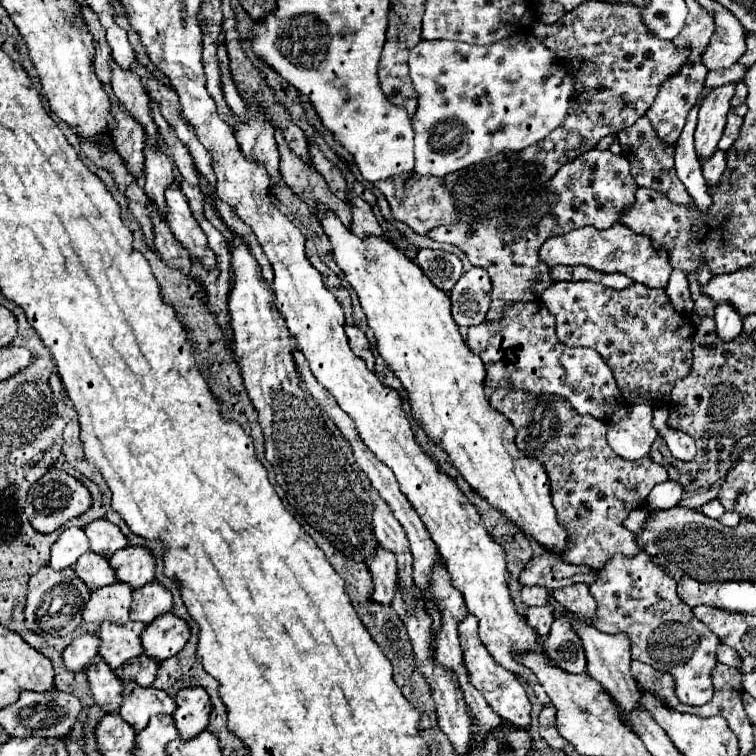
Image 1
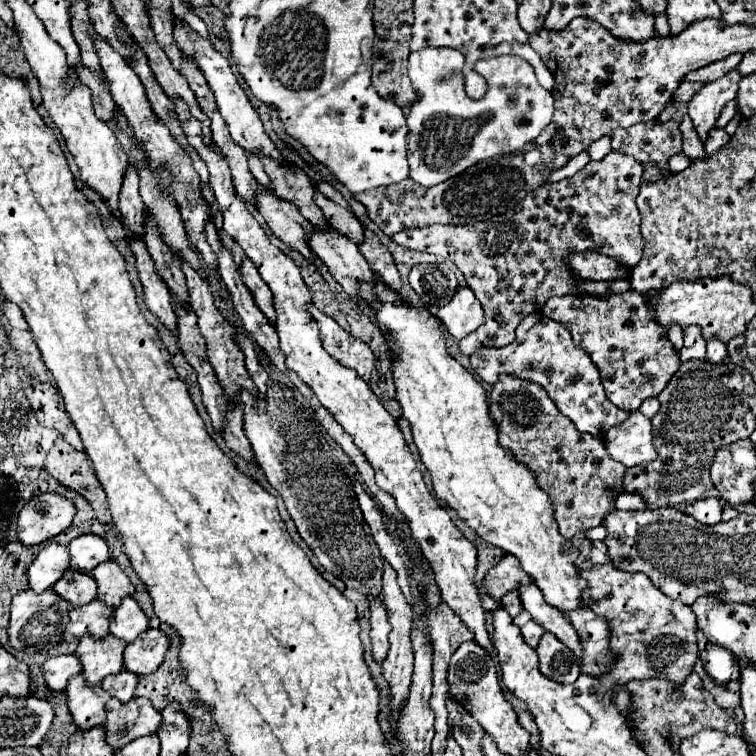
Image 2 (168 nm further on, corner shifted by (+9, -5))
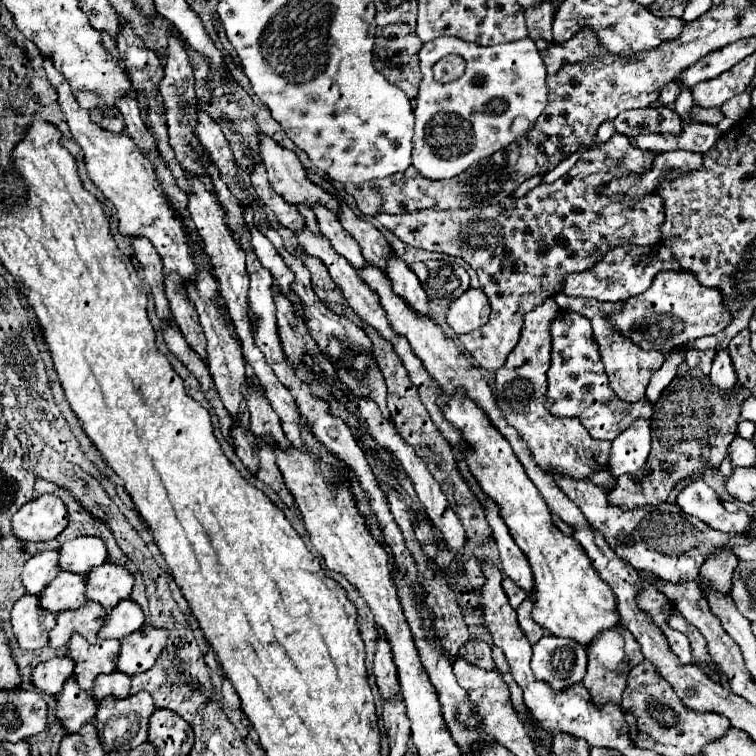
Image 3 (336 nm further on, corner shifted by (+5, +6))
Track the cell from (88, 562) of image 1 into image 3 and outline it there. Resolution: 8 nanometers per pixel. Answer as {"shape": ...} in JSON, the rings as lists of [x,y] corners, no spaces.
{"shape":[[[61,570],[39,594],[39,608],[49,610],[53,614],[75,610],[87,602],[83,596],[83,588],[85,576],[75,576],[73,572]]]}

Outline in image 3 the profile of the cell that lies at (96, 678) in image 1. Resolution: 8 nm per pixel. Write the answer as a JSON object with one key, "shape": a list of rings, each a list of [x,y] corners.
{"shape":[[[69,678],[57,696],[57,718],[61,720],[67,734],[77,732],[85,722],[95,718],[97,702],[87,692],[77,688],[75,678]]]}

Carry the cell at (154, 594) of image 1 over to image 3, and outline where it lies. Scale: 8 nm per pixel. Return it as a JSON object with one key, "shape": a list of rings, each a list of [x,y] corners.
{"shape":[[[123,600],[115,610],[107,612],[105,622],[99,630],[99,638],[115,638],[123,640],[131,632],[139,630],[143,626],[143,610],[133,600]]]}

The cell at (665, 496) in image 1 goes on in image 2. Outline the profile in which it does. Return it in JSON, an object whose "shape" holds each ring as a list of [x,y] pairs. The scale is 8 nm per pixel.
{"shape":[[[619,495],[617,499],[617,509],[621,511],[641,511],[641,509],[647,509],[649,505],[643,503],[643,499],[639,495]]]}

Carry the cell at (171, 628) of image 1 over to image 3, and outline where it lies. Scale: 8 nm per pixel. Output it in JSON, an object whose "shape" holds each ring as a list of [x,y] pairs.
{"shape":[[[151,626],[139,628],[139,632],[133,632],[131,636],[123,638],[115,670],[129,676],[149,670],[159,658],[159,652],[165,648],[165,644],[167,632],[161,632]]]}

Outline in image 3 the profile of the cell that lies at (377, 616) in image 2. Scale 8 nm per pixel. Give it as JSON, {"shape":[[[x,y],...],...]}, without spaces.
{"shape":[[[383,636],[377,642],[377,654],[375,654],[375,668],[373,676],[377,680],[379,692],[383,700],[395,698],[399,694],[399,682],[397,682],[397,668],[391,660],[391,648],[387,648],[387,640]]]}

